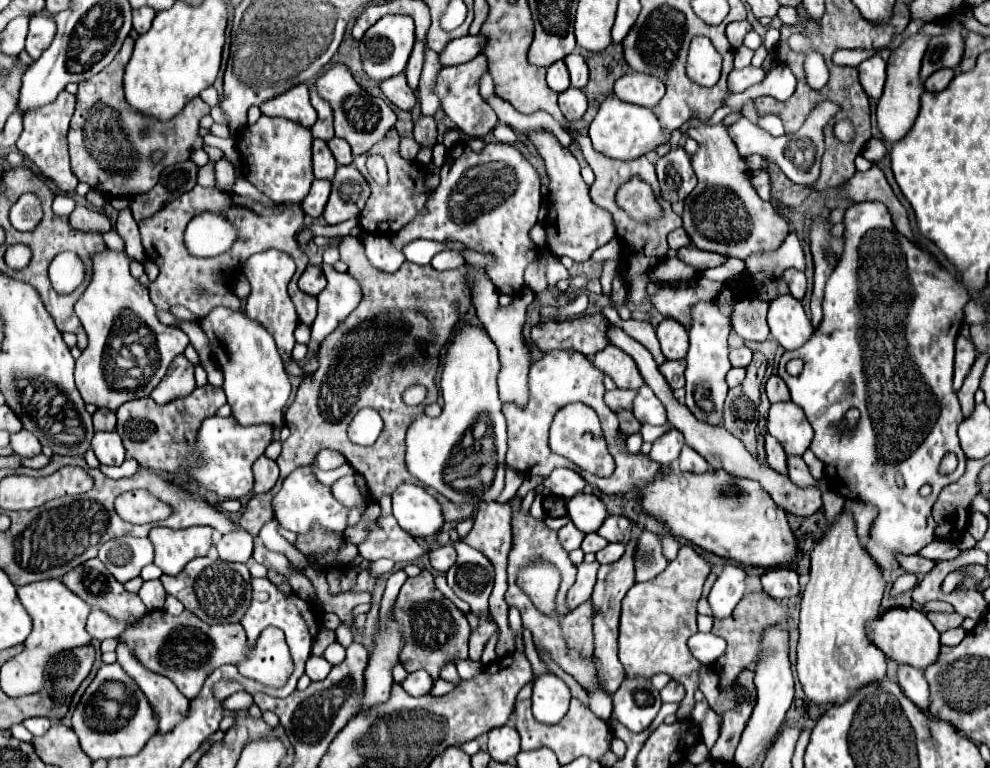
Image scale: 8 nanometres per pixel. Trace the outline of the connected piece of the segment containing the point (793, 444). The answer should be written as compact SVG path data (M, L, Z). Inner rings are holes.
M794 402L772 404L768 414L768 432L782 444L786 454L802 456L814 436L810 422Z

